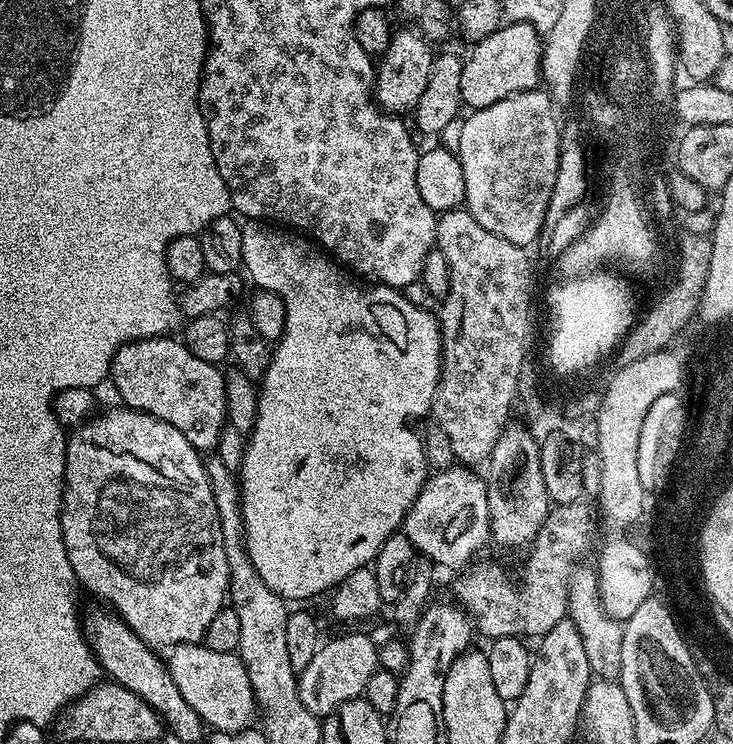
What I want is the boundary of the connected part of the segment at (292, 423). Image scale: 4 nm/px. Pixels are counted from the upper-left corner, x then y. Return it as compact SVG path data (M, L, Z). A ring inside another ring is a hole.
M248 222L242 227L242 268L243 271L248 271L252 275L252 280L256 283L257 289L265 292L276 292L282 298L284 303L284 333L280 335L279 340L275 341L274 347L271 349L268 368L264 372L264 377L258 384L257 398L257 414L256 421L250 433L250 441L244 448L244 457L240 460L240 470L238 469L238 483L240 490L240 506L241 517L244 520L244 546L248 551L250 562L253 563L254 570L257 571L270 590L274 590L280 595L284 601L293 602L292 600L308 600L311 596L320 596L324 591L332 590L336 585L342 582L342 578L346 578L346 574L354 574L354 570L359 567L367 568L373 563L378 554L380 547L386 542L386 538L390 538L403 525L404 516L412 509L412 504L418 498L418 494L424 489L424 482L429 475L430 467L424 461L424 444L420 441L420 436L414 429L408 425L408 420L416 420L419 416L427 417L432 411L432 399L436 393L436 387L440 381L440 365L442 363L442 349L440 346L440 326L435 315L432 316L424 308L419 308L412 300L407 300L404 297L403 291L395 288L387 288L385 284L373 283L372 288L363 288L335 259L329 258L319 247L313 246L311 243L303 244L300 240L292 240L293 233L288 230L277 230L275 227L269 226L264 222Z

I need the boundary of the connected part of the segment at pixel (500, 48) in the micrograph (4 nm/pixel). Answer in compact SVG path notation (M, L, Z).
M515 22L505 23L488 37L473 43L470 50L472 53L463 57L461 66L461 101L469 109L494 106L494 102L502 102L502 98L513 96L519 92L530 92L541 87L540 59L544 57L544 45L541 33L537 32L534 26Z

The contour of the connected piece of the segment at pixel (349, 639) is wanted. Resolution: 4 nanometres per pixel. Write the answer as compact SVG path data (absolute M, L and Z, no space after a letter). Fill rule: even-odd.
M360 632L340 636L337 640L321 643L310 664L299 672L296 685L302 706L318 717L330 716L346 702L363 697L364 688L375 674L378 644Z

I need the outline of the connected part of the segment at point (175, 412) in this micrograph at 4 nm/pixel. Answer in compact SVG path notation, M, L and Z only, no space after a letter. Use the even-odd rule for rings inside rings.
M147 336L145 340L132 340L117 350L112 359L110 384L116 387L123 403L140 412L148 412L162 422L170 422L201 453L211 453L218 445L220 432L226 425L227 400L224 389L225 373L210 362L196 358L179 339L163 336Z

